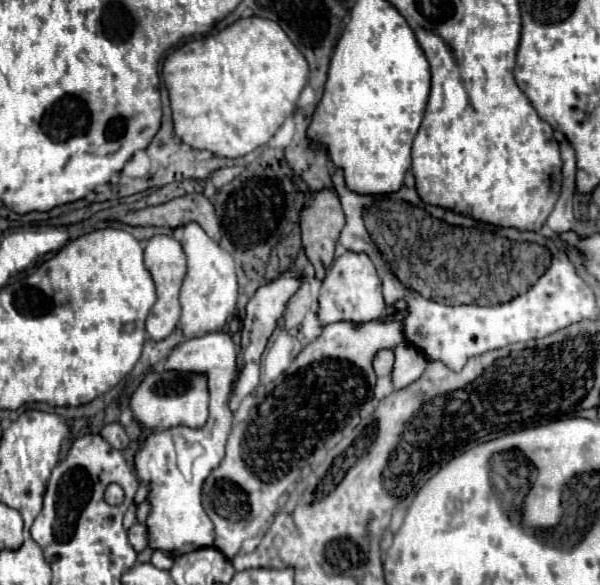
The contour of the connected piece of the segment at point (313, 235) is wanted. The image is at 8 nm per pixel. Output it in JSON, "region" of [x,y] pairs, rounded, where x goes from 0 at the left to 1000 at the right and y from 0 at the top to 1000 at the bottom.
{"region":[[[557,325],[527,328],[520,352],[500,366],[507,431],[523,451],[530,479],[540,479],[547,458],[553,455],[560,410],[570,386],[573,362]]]}

